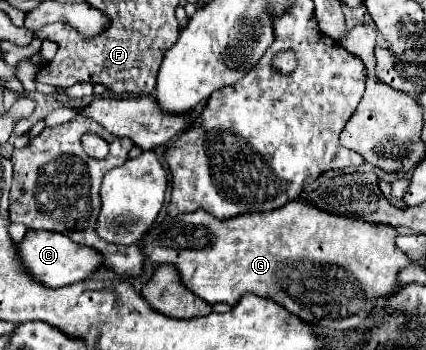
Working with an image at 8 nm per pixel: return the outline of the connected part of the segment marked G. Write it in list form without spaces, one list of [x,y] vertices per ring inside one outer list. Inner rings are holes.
[[[294,200],[294,202],[288,202],[282,208],[272,210],[272,212],[240,214],[240,216],[234,216],[234,218],[228,218],[228,220],[218,220],[218,218],[210,216],[208,212],[204,212],[204,210],[196,210],[192,214],[182,214],[182,216],[176,216],[176,218],[168,216],[168,218],[162,220],[160,226],[158,224],[152,226],[152,230],[146,234],[146,238],[142,242],[142,254],[144,254],[146,260],[152,262],[154,268],[158,268],[160,264],[172,264],[172,266],[176,266],[178,272],[180,272],[182,284],[186,288],[190,288],[196,296],[204,298],[210,304],[226,302],[226,304],[234,306],[234,304],[240,302],[240,298],[244,294],[252,292],[256,296],[274,300],[276,304],[280,304],[282,308],[286,308],[288,312],[292,312],[294,316],[298,316],[300,320],[316,324],[322,330],[350,330],[350,328],[362,328],[364,326],[364,322],[370,318],[370,312],[376,306],[376,300],[380,296],[390,296],[390,294],[396,292],[396,288],[398,288],[398,272],[410,264],[410,258],[396,246],[396,236],[398,236],[398,230],[394,226],[390,226],[390,224],[370,224],[370,222],[362,222],[362,220],[356,220],[356,218],[328,214],[328,212],[322,212],[322,210],[314,208],[314,206],[310,206],[310,204]]]

